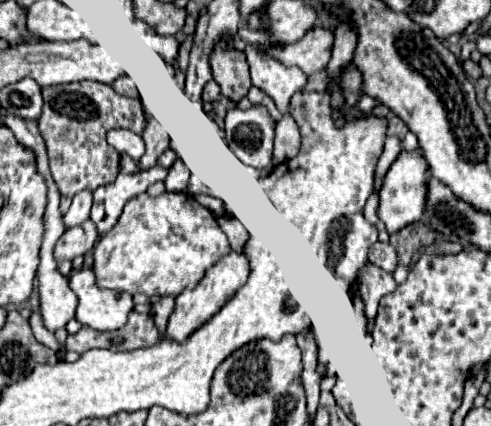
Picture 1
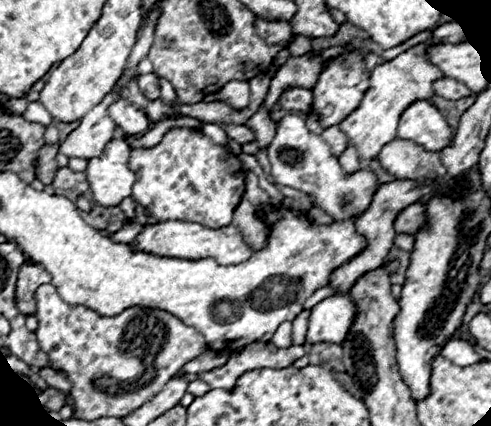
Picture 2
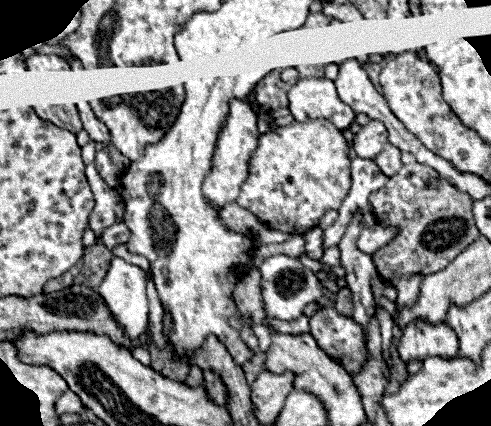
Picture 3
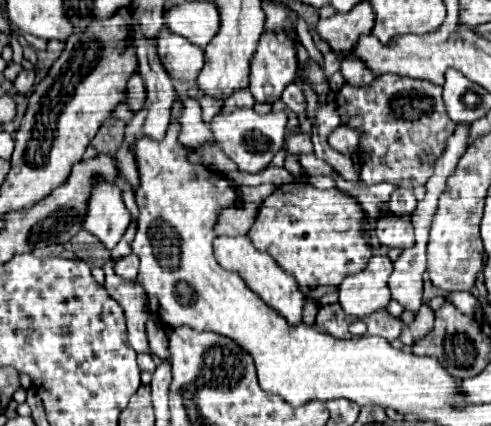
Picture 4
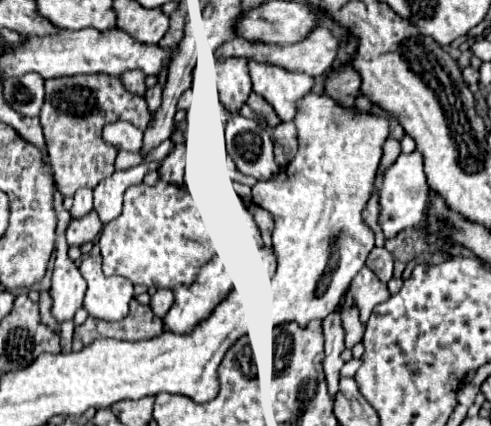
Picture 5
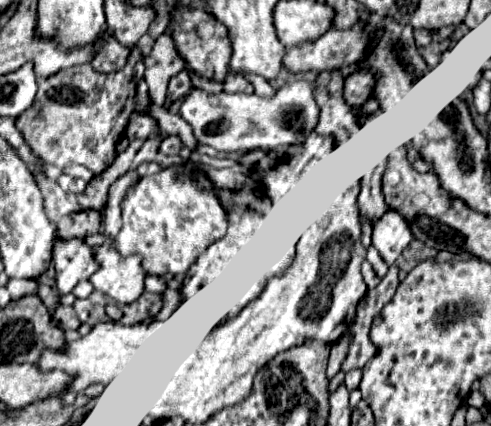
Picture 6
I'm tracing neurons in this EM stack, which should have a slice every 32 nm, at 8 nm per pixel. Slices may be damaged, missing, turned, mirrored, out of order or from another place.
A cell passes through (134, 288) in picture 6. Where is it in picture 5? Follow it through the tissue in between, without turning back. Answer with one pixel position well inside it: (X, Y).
(108, 300)

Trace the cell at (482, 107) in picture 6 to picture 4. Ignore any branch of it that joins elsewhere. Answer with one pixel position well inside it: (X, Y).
(25, 79)

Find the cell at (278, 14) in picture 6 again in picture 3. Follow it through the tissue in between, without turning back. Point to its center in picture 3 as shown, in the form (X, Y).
(301, 413)

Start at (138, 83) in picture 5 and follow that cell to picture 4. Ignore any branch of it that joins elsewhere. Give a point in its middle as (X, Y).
(353, 72)

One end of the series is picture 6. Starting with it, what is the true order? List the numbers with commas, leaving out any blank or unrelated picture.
6, 2, 4, 3, 1, 5

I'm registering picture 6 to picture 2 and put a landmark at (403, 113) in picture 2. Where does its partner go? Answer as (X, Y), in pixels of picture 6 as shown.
(272, 24)

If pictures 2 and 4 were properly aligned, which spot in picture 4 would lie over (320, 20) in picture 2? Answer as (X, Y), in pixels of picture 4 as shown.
(338, 29)

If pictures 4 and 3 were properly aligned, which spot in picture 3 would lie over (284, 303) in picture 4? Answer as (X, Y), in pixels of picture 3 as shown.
(237, 127)

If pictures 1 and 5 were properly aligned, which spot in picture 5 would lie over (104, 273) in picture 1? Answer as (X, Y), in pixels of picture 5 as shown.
(110, 262)

